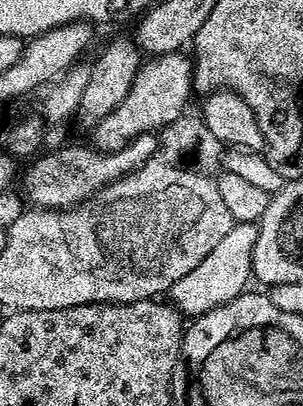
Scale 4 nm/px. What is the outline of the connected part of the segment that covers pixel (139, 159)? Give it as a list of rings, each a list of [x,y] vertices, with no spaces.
[[[155,133],[143,134],[134,138],[130,144],[126,144],[117,150],[97,150],[91,145],[85,146],[64,146],[61,150],[56,150],[53,154],[43,153],[31,163],[32,167],[28,171],[23,171],[22,182],[28,189],[26,198],[33,207],[41,210],[62,210],[65,208],[76,208],[88,201],[89,198],[100,193],[103,186],[109,186],[111,182],[116,182],[122,176],[134,172],[139,166],[144,166],[147,162],[153,161],[158,154],[158,138]]]

